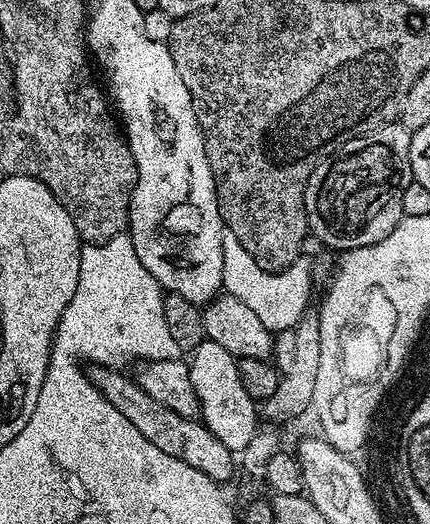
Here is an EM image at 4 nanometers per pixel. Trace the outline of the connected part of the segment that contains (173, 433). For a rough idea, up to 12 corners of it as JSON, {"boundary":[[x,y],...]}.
{"boundary":[[119,368],[91,383],[149,444],[227,484],[236,455]]}

